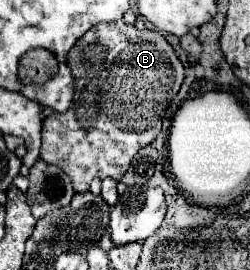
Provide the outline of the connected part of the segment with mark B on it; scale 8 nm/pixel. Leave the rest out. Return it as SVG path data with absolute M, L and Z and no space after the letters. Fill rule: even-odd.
M122 19L94 25L70 49L68 65L74 75L76 95L66 113L54 113L44 119L40 157L46 163L58 165L70 177L76 191L86 191L94 177L112 177L114 181L120 181L134 155L156 139L166 107L176 97L184 81L184 65L162 33L150 29L138 31L134 25L126 25Z

